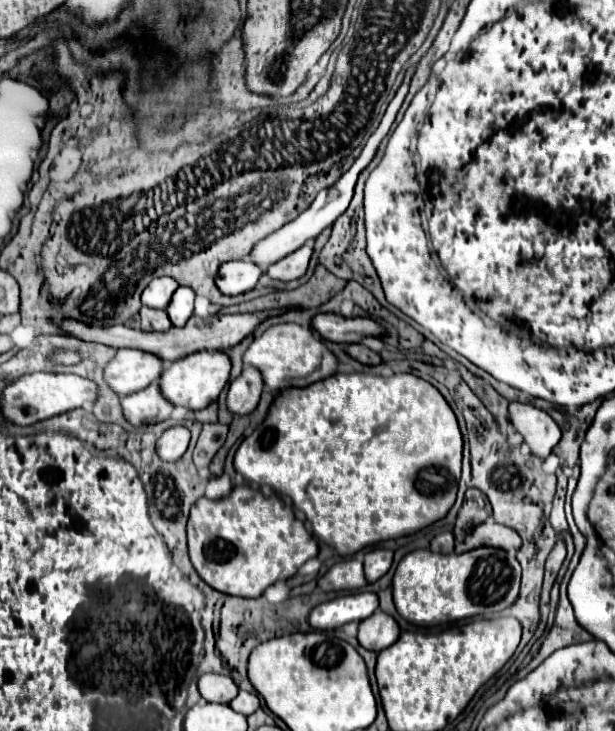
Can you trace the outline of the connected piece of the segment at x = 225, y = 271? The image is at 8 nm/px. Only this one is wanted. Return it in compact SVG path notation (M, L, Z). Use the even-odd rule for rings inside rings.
M246 259L230 261L230 263L222 263L222 269L218 269L216 287L224 295L240 295L250 291L260 277L262 277L262 269L256 263L250 263Z

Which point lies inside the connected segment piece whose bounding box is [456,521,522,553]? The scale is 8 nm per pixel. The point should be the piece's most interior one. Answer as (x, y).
(491, 534)

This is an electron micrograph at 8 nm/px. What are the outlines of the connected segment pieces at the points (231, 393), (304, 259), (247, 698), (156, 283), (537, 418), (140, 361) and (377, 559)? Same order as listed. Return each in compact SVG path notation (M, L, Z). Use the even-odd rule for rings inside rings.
M244 367L244 371L230 383L228 387L228 409L238 415L252 413L260 401L262 393L262 377L258 375L256 367Z
M308 241L304 247L300 247L298 251L290 253L282 261L272 263L266 269L266 275L270 279L274 279L274 281L284 281L284 283L300 279L306 273L306 269L308 269L310 257L312 257L312 241Z
M240 691L238 693L238 697L236 699L232 699L232 703L230 703L230 707L234 709L234 711L238 711L238 713L242 713L242 715L252 715L258 707L260 707L260 703L258 703L258 697L254 695L254 693L248 693L248 691Z
M156 277L150 281L150 285L142 293L142 303L146 307L154 309L166 309L174 291L178 289L178 283L172 277Z
M518 401L510 403L508 415L510 423L524 437L524 443L530 447L532 455L546 459L552 453L552 447L560 441L560 427L554 419L546 411Z
M118 349L116 357L108 363L104 377L118 395L130 395L146 389L162 375L162 359L140 349Z
M374 549L364 555L364 575L368 583L378 581L392 565L392 551L388 549Z

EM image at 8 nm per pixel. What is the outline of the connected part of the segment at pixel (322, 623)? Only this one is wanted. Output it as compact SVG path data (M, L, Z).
M356 593L336 597L326 601L310 613L310 625L314 629L338 629L350 621L364 621L378 609L378 595L376 593Z

